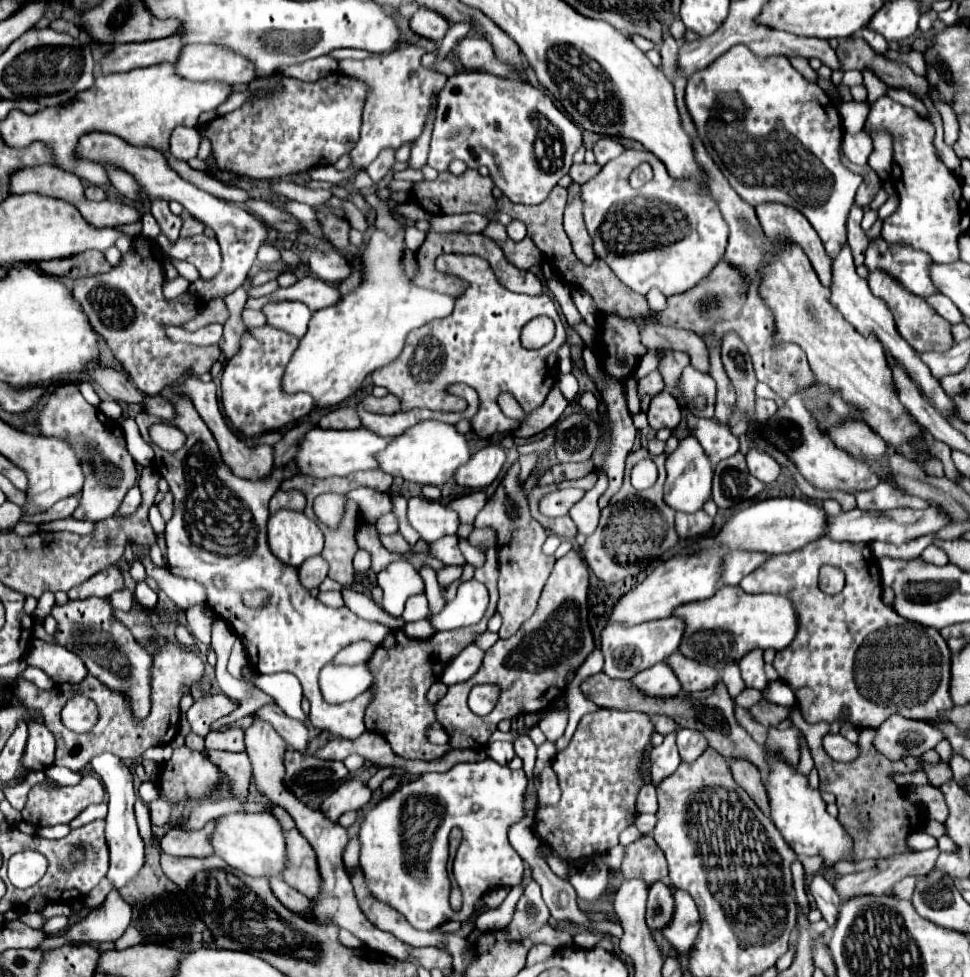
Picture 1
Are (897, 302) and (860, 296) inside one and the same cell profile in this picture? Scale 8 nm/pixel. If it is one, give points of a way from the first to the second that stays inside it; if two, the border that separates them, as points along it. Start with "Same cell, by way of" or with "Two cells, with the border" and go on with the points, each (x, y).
Two cells, with the border (867, 279), (872, 294), (883, 299), (888, 310), (892, 313), (898, 334), (921, 355)

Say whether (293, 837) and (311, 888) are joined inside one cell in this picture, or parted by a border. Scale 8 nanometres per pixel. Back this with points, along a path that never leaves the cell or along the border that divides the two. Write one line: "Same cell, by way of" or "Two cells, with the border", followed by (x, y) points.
Same cell, by way of (296, 865)

